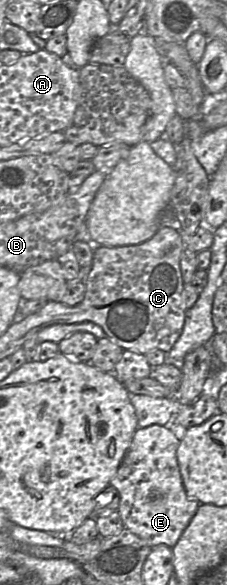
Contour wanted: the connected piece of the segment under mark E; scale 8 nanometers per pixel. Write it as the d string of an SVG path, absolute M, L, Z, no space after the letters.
M153 424L145 428L138 428L122 464L110 481L110 486L117 489L120 495L118 511L124 527L143 539L151 547L164 544L173 548L200 505L198 501L187 496L183 485L177 460L180 439L181 434L179 432L166 426Z

